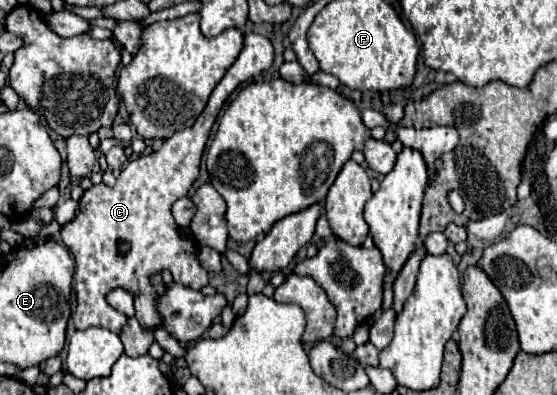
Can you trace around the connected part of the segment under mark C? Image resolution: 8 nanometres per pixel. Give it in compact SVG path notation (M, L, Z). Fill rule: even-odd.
M247 34L241 54L235 64L227 70L223 80L215 86L203 114L197 122L173 134L163 142L161 150L139 156L129 162L129 166L119 174L117 184L113 188L99 184L87 190L79 202L79 214L65 226L61 226L61 238L65 246L71 250L75 258L75 292L77 292L77 312L73 316L73 324L77 330L85 330L89 326L109 328L113 332L121 332L127 316L111 308L105 300L105 294L117 286L133 290L137 294L137 318L143 328L157 328L161 318L155 310L155 288L149 282L149 276L161 270L171 270L173 280L195 290L207 286L207 272L195 260L199 246L195 240L183 236L171 216L171 204L185 196L199 174L201 154L205 150L205 142L209 138L211 126L223 108L229 94L249 80L251 76L267 70L273 64L273 44L269 38L261 34ZM127 242L129 250L125 254L119 252L117 244Z

